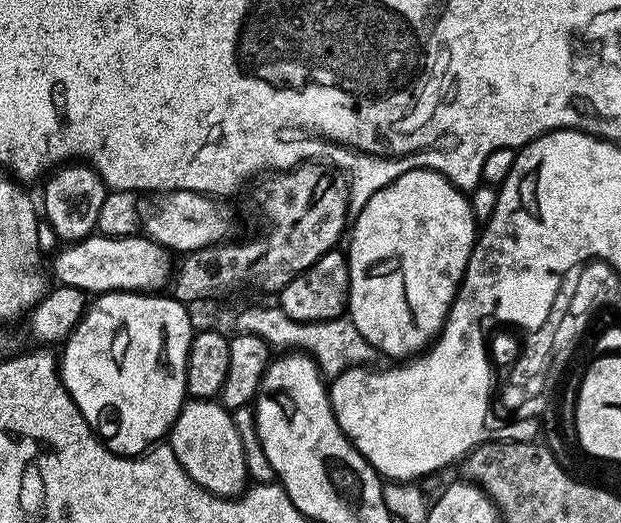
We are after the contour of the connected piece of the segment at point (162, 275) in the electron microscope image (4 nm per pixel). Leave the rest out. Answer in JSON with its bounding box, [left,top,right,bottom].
[59,236,172,296]

